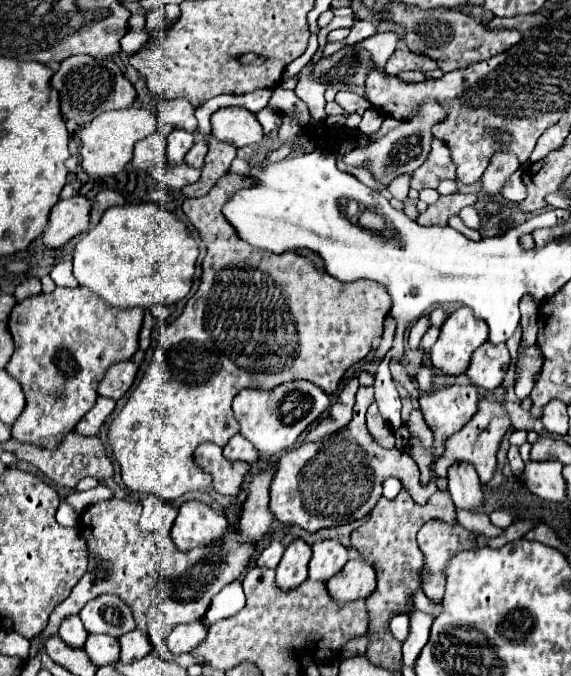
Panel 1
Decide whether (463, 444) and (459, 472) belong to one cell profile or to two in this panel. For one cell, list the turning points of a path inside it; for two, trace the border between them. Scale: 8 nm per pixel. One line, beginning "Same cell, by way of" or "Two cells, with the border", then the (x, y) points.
Two cells, with the border (447, 478), (449, 467), (455, 461), (464, 461), (475, 466), (479, 479), (485, 486)

